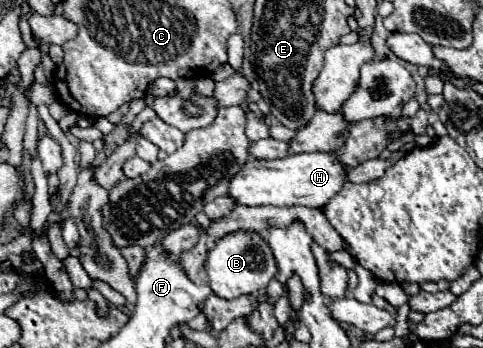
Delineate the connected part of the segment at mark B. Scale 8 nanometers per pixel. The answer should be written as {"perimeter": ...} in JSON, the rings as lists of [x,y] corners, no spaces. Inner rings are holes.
{"perimeter":[[[236,232],[220,238],[216,246],[208,252],[206,272],[212,292],[220,298],[232,300],[244,294],[256,294],[258,290],[266,288],[268,282],[276,276],[276,260],[272,258],[270,246],[258,234]]]}

